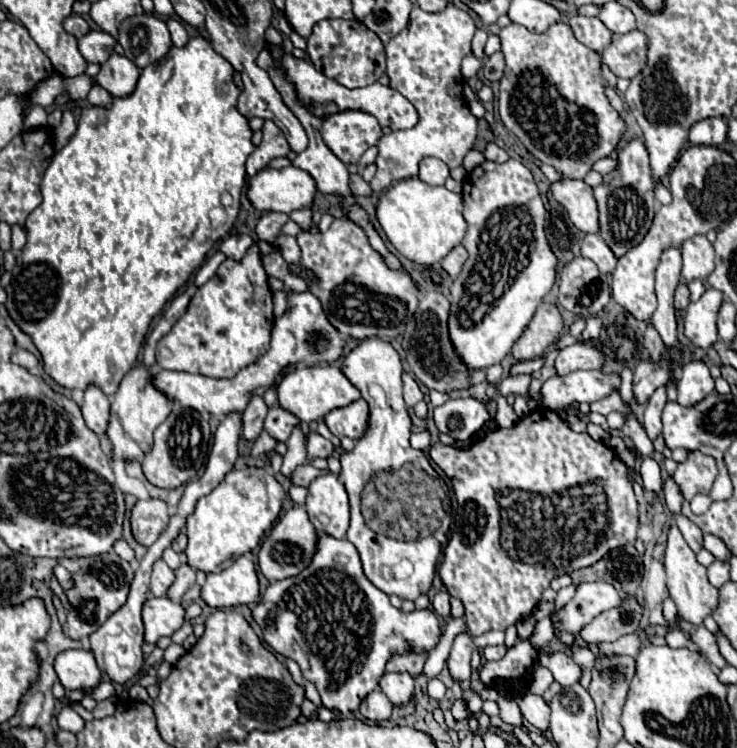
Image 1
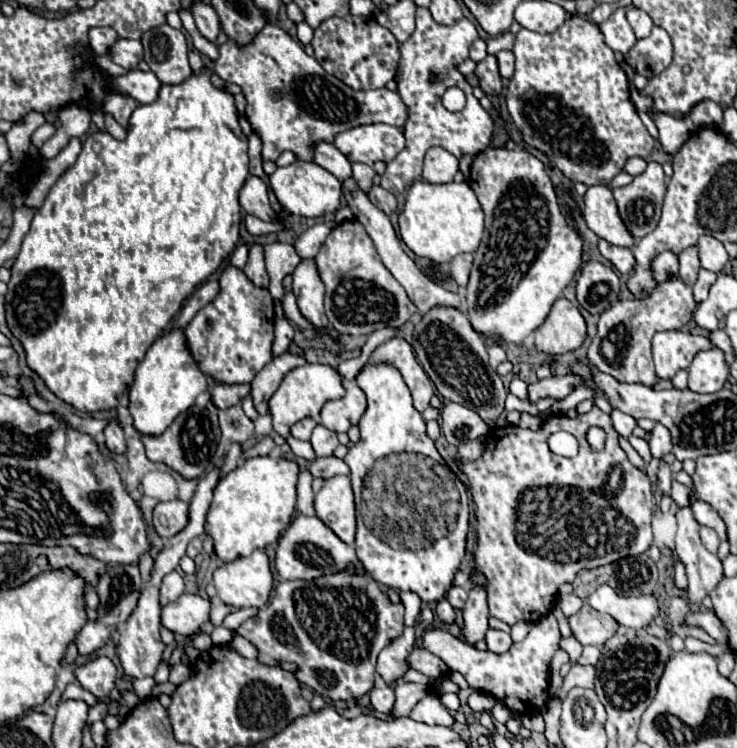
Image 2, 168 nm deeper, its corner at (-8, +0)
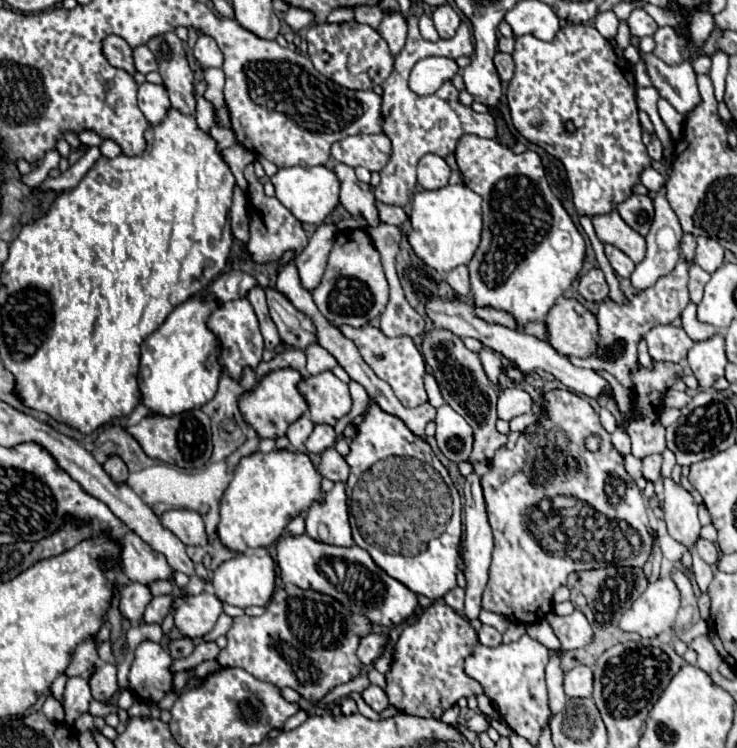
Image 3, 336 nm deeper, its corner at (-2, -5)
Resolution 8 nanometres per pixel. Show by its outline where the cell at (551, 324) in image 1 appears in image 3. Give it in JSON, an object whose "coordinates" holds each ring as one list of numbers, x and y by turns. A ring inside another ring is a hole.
{"coordinates":[[561,298,545,318,549,342,565,356,589,358,595,354,599,342,599,326,593,312,589,312,575,298]]}

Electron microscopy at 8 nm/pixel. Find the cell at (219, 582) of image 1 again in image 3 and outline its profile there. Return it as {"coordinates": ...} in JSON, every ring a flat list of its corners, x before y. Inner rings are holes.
{"coordinates":[[237,554,235,558,223,562,215,570,211,584,213,584,215,596,225,604,233,604,239,608,265,606,271,600,271,594,275,588,275,560,269,554,265,554,265,556]]}

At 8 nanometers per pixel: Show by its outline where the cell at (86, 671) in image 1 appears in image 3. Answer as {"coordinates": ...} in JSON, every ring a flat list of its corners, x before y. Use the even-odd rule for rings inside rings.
{"coordinates":[[105,664,105,666,97,668,91,674,89,684,91,684,91,692,93,692,95,700,101,700,101,702,111,700,119,690,119,686,117,686,117,668,113,664]]}

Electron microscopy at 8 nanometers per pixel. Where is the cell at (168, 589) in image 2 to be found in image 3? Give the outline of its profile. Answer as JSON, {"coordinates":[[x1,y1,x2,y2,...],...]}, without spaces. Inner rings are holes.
{"coordinates":[[171,596,153,598,145,610,145,616,143,616,145,624,161,624,163,618,167,616,169,608,171,608]]}

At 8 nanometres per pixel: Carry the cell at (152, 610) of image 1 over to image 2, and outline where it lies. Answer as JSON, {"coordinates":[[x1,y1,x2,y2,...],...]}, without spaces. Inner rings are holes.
{"coordinates":[[183,593,177,601,161,609,161,625,177,635,195,633,205,621,209,621,209,599,193,593]]}

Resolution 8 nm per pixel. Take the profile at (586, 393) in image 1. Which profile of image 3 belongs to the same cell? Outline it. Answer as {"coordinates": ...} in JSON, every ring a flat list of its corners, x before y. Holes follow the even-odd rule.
{"coordinates":[[517,386,505,388,505,390,501,390,499,400,497,400,497,418,509,422,511,418,515,418,519,414,529,412,531,404,533,404,533,400,525,390,521,390]]}

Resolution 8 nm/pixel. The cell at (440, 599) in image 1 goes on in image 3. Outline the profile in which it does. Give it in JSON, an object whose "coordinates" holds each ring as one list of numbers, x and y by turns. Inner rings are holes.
{"coordinates":[[445,602,425,608,417,622,403,628,393,646,391,666,385,674,385,692,389,696,389,704,405,714,441,718,445,710,457,704,459,698,483,694,479,682,469,678,463,670,465,658,469,658,477,644,479,638,471,622,465,616,459,616]]}

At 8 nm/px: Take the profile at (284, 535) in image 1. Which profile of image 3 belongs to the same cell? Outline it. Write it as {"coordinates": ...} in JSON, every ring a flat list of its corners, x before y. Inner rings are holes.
{"coordinates":[[285,534,277,544,277,566,281,570,283,582,295,584,303,590,317,590,321,594,327,594,339,600,349,610,355,610,355,614,363,614,365,618,369,618,369,622,379,626,389,628,401,624,419,606,417,594,403,586,399,580,385,574,385,570,379,570,367,550,359,546,339,548,315,542,307,534]]}

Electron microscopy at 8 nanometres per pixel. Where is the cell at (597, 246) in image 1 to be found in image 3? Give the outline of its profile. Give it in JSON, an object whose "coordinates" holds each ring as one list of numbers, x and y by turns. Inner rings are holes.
{"coordinates":[[607,244,605,246,605,254,607,254,607,260,613,266,613,270,615,270,617,276,621,276,621,278,629,278,631,276,635,264,633,264,633,260,625,252,621,252,619,248]]}

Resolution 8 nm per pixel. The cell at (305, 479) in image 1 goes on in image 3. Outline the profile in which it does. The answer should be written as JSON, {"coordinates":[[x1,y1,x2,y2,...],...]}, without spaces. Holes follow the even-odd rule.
{"coordinates":[[327,448,323,452,319,472,321,472,321,476,325,476,325,478,329,478,333,482,347,482,349,466,347,466,345,458,335,448]]}

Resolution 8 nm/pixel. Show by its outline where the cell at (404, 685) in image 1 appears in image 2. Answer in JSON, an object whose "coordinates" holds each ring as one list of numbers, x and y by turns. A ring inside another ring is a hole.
{"coordinates":[[415,625,405,627,403,635,387,645,377,659,377,673,387,685,401,679,409,671,409,655,415,649]]}

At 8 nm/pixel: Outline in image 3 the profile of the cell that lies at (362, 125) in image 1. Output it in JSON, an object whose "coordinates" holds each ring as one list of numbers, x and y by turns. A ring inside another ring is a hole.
{"coordinates":[[355,134,331,146,331,156,351,168,365,166,371,172,379,172,391,154,391,140,385,134]]}

